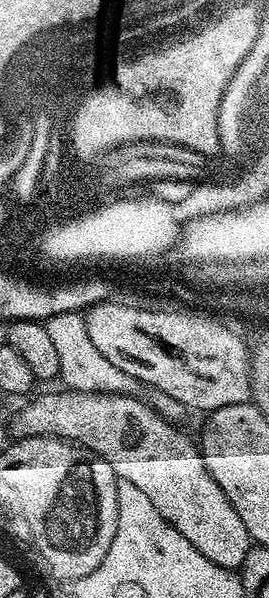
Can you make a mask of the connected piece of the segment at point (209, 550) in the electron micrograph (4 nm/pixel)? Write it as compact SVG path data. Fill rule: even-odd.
M58 390L22 409L17 417L17 427L22 436L63 437L90 449L104 461L111 463L118 479L135 483L135 487L139 487L139 491L143 491L143 495L151 499L151 505L159 511L159 515L163 515L163 519L171 523L201 555L224 569L240 570L251 547L249 532L247 527L243 527L243 519L239 519L239 511L235 511L227 495L223 495L223 487L219 487L211 471L207 471L207 463L203 463L200 446L194 440L192 442L154 406L149 407L135 395Z

